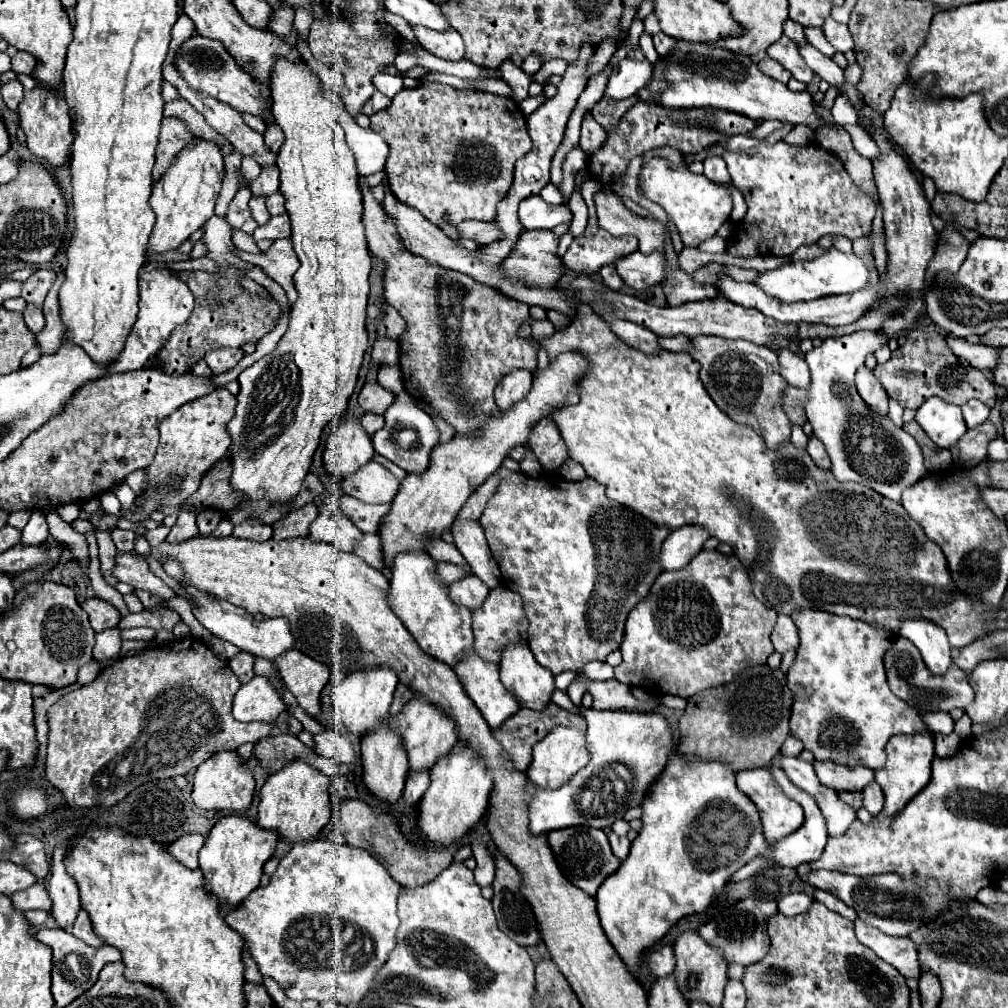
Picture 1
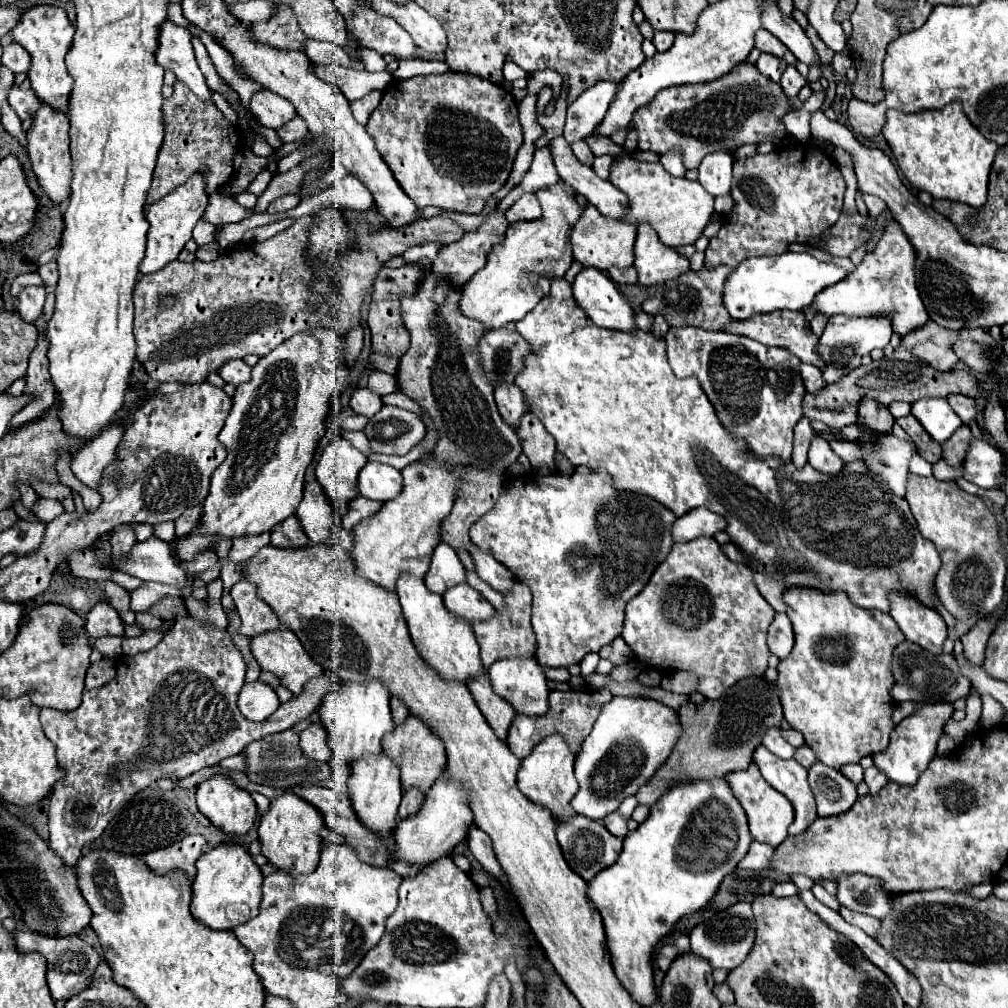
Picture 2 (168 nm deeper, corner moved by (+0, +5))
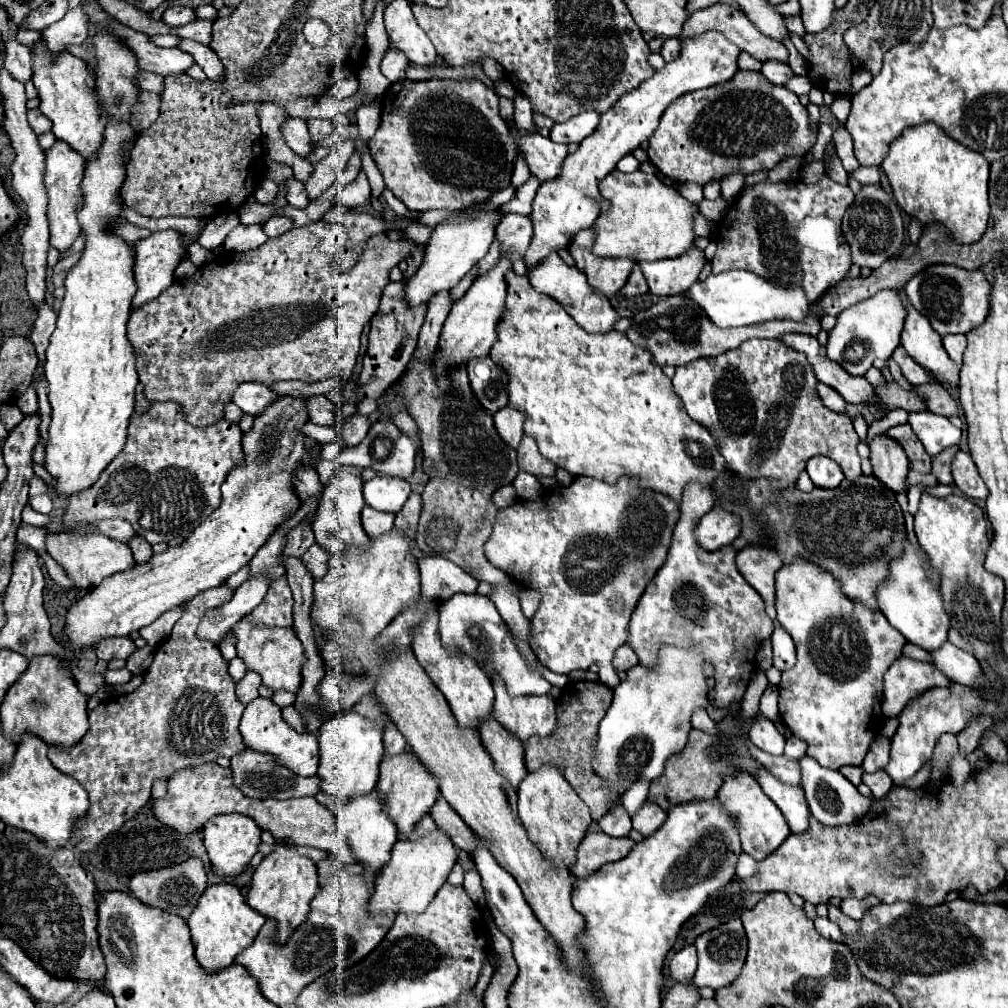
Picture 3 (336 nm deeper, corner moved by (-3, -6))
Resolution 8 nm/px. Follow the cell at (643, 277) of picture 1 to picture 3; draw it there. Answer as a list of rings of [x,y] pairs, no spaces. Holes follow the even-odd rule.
[[[692,247],[692,251],[680,259],[664,259],[652,263],[640,261],[638,265],[648,281],[652,295],[676,295],[684,293],[692,283],[698,281],[704,263],[704,253]]]

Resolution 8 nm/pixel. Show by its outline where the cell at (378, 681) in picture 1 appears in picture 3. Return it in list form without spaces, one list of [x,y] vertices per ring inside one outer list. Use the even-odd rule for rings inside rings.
[[[344,711],[326,719],[318,731],[320,747],[320,765],[318,777],[322,779],[322,791],[334,795],[342,803],[350,795],[362,795],[378,785],[378,765],[384,757],[384,731],[368,717],[362,717],[356,711]]]

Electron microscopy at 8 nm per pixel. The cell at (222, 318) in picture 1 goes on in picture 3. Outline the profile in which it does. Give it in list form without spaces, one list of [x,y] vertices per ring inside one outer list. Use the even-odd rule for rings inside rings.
[[[316,221],[268,239],[258,249],[224,253],[200,267],[190,279],[176,279],[162,295],[132,309],[128,337],[136,351],[136,371],[146,399],[180,403],[192,425],[208,425],[224,415],[224,403],[232,399],[232,391],[242,381],[270,385],[280,379],[314,383],[334,375],[350,377],[356,365],[362,329],[378,311],[390,269],[420,245],[412,239],[392,241],[386,233],[376,233],[362,243],[356,265],[340,273],[334,269],[334,257],[342,245],[346,245],[344,227]]]

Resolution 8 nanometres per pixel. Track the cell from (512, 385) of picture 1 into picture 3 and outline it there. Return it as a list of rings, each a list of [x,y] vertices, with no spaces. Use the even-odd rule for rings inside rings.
[[[506,405],[498,413],[494,413],[494,423],[496,423],[496,429],[500,431],[500,437],[510,447],[516,449],[524,435],[524,413]]]

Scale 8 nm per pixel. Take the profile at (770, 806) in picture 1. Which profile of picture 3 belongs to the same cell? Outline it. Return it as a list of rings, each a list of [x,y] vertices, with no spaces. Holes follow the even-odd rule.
[[[740,771],[736,777],[728,777],[718,791],[718,799],[722,801],[722,805],[728,809],[728,813],[736,823],[736,829],[742,839],[742,851],[752,855],[756,861],[762,861],[770,853],[774,853],[790,835],[786,817],[776,807],[776,803],[762,791],[758,781],[750,773]]]

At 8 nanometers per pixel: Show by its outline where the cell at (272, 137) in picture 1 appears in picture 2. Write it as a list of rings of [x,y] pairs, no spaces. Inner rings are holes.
[[[297,116],[291,122],[287,122],[283,128],[279,128],[277,134],[279,134],[279,138],[283,142],[299,142],[299,140],[305,140],[305,136],[309,134],[309,130],[307,130],[305,120]]]

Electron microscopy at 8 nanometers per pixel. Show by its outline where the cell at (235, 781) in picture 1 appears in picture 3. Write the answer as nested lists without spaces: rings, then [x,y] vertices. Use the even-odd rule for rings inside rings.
[[[228,813],[228,815],[216,815],[204,823],[204,845],[212,863],[214,873],[218,875],[238,875],[246,869],[250,859],[256,853],[256,847],[260,845],[260,827],[254,819],[240,813]]]

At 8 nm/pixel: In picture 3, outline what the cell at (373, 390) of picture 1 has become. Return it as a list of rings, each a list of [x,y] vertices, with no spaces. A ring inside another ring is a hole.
[[[354,413],[354,415],[348,417],[346,423],[342,425],[342,429],[340,429],[340,439],[342,439],[344,445],[354,447],[354,445],[358,445],[358,443],[366,437],[368,429],[370,429],[370,419],[368,419],[366,415]]]

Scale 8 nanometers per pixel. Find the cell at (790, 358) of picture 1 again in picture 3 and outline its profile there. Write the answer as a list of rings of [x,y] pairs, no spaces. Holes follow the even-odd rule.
[[[822,383],[816,385],[816,391],[818,391],[822,403],[824,403],[830,411],[836,411],[836,413],[842,413],[842,411],[844,411],[846,401],[840,397],[840,393],[836,393],[834,389],[830,389],[828,385],[822,385]]]

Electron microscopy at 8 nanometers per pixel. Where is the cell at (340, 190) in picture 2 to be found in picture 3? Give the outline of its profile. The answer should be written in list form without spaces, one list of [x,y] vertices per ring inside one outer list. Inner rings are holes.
[[[358,175],[354,183],[350,183],[342,189],[336,203],[342,205],[342,207],[348,207],[352,211],[358,211],[360,207],[364,207],[368,203],[368,199],[370,199],[368,179],[366,179],[366,175]]]

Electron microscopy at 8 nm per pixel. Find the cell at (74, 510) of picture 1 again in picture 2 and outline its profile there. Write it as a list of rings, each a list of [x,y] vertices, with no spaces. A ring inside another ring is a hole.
[[[39,498],[35,502],[35,506],[31,508],[31,514],[35,514],[39,520],[43,520],[45,524],[51,522],[55,516],[59,516],[63,512],[63,506],[59,504],[59,500],[43,500]]]

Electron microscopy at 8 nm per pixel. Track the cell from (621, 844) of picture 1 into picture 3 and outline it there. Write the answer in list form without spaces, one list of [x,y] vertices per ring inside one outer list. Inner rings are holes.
[[[618,807],[616,811],[606,813],[602,819],[598,819],[598,825],[606,835],[612,835],[612,837],[628,837],[632,829],[630,817],[624,811],[624,807]]]

